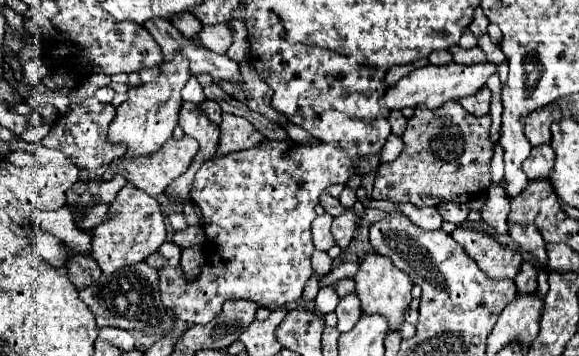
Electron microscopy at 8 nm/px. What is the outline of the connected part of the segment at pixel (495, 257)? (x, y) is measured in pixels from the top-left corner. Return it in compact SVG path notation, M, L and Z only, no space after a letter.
M456 227L452 237L462 245L462 249L476 261L476 265L492 279L514 279L520 273L522 255L508 247L502 247L494 237L476 231Z

